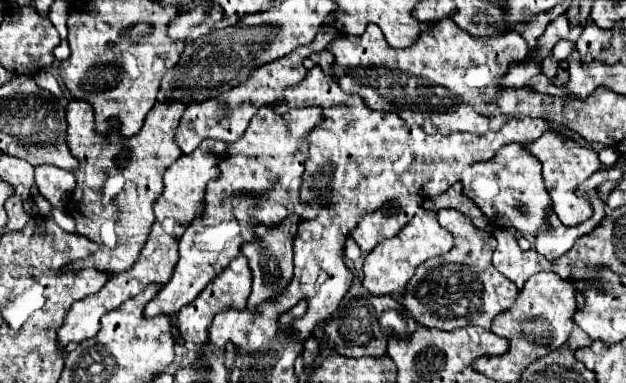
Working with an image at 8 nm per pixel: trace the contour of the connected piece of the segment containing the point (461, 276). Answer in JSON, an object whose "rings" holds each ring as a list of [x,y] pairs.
{"rings":[[[440,209],[438,223],[454,235],[454,247],[438,257],[428,259],[418,267],[406,295],[400,303],[418,321],[418,325],[432,329],[458,329],[464,325],[478,325],[490,329],[496,315],[508,311],[518,295],[518,287],[502,277],[492,265],[492,253],[496,249],[496,239],[492,233],[480,231],[472,225],[470,217],[458,209]]]}

